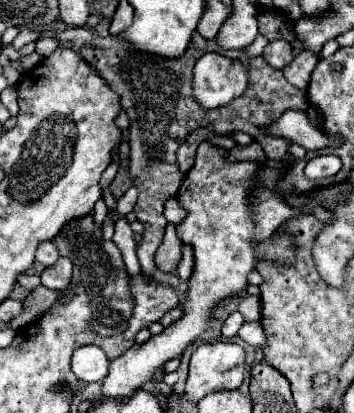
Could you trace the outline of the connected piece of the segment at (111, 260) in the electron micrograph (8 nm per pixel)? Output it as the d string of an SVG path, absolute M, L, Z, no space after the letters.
M92 215L70 221L70 225L66 225L66 229L62 229L62 233L54 239L54 245L58 247L60 255L66 255L82 273L82 285L86 293L90 293L94 305L94 321L90 323L90 329L102 337L124 331L134 309L134 297L128 287L130 275L126 273L122 253L112 241L102 239L102 229L94 225Z

